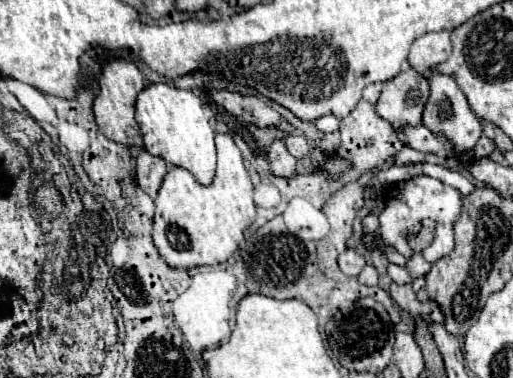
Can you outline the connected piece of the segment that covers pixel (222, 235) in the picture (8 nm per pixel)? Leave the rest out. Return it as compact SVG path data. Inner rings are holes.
M216 133L216 151L218 167L210 185L198 185L190 171L172 165L168 167L158 197L154 199L156 215L152 237L170 267L196 267L228 261L244 239L244 229L256 217L252 181L232 135Z

